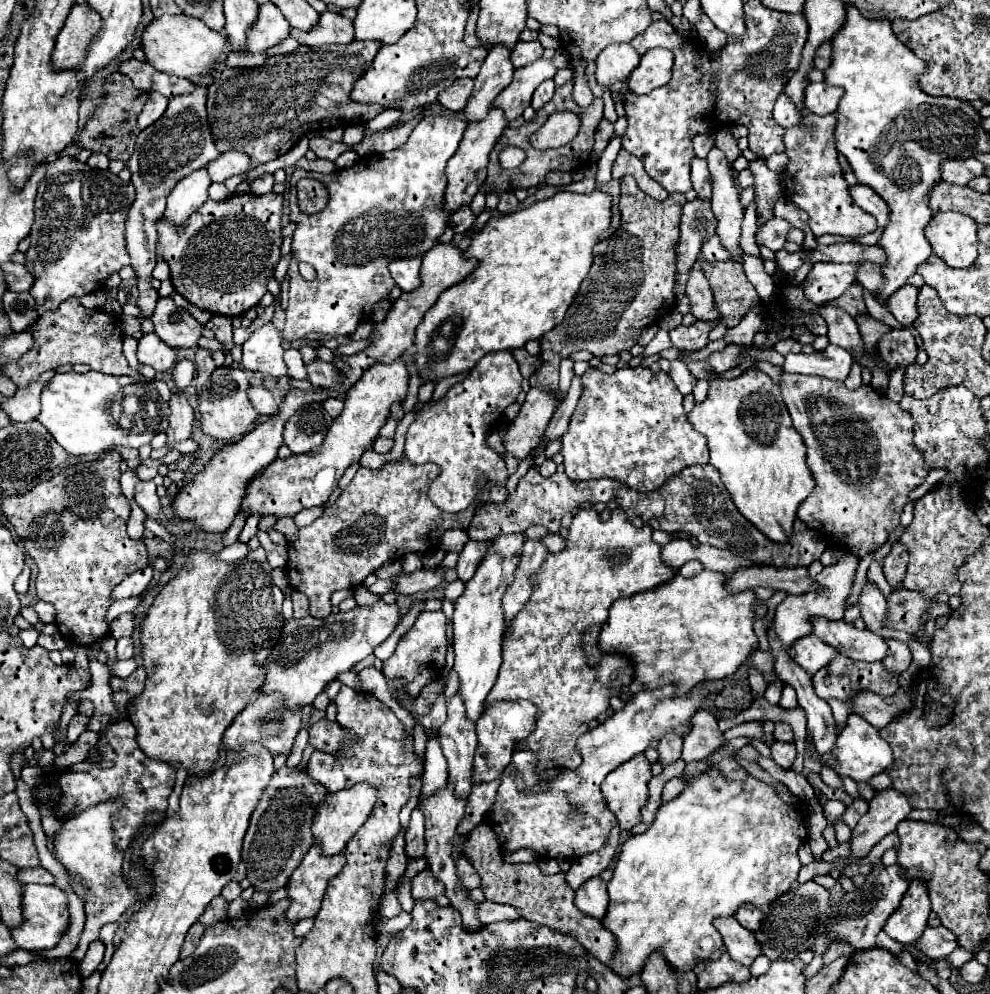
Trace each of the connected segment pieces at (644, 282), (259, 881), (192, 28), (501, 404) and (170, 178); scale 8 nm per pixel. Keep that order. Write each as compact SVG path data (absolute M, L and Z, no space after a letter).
M633 176L621 178L621 228L595 246L591 272L565 320L541 338L541 368L529 378L531 386L557 386L559 362L571 352L589 350L603 356L629 350L645 326L657 324L675 308L675 244L685 202L685 194L669 194L659 202L641 192Z
M283 766L275 774L277 776L271 778L259 806L251 816L251 826L245 834L241 856L241 860L247 864L247 878L251 886L255 890L269 892L275 892L289 882L293 870L313 846L313 812L327 796L327 790L313 782L305 770Z
M163 14L161 18L155 18L143 32L143 50L145 50L147 62L153 68L179 78L211 74L223 56L225 44L227 44L225 34L209 30L199 18L185 16L185 14L179 14L179 16Z
M509 350L487 354L479 360L479 364L475 364L475 368L469 372L469 376L465 380L461 380L449 388L449 392L443 396L443 400L427 402L421 408L421 412L417 414L415 422L409 426L407 440L405 440L407 460L411 460L411 464L435 462L441 466L441 474L429 484L429 490L427 490L429 500L437 508L441 508L445 512L463 512L477 498L477 494L483 490L477 486L479 480L485 478L489 484L505 484L507 482L509 472L505 468L505 462L495 450L491 450L487 446L487 434L489 434L491 426L495 426L495 422L503 416L503 410L509 404L513 404L515 398L519 396L521 380L523 380L523 376L521 376L519 366Z
M201 86L193 94L173 96L169 100L165 114L137 136L135 152L129 158L131 182L135 186L135 202L127 216L125 240L127 240L127 252L131 256L131 266L139 280L137 306L141 308L141 316L151 316L159 298L153 286L147 284L147 276L151 276L155 268L155 242L157 242L155 222L165 212L165 200L179 180L183 180L187 174L207 166L211 160L221 156L209 132L205 100L207 100L207 88Z

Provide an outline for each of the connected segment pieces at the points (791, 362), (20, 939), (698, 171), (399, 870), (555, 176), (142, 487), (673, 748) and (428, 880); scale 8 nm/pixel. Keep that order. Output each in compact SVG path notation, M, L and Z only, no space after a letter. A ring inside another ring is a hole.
M829 344L821 352L813 354L787 354L783 362L783 372L789 374L819 374L829 380L845 380L851 370L853 358L847 350Z
M25 884L23 886L23 914L25 920L19 928L15 928L13 940L23 950L49 950L55 948L65 930L69 928L69 904L67 904L67 892L63 892L57 886L39 886L39 884Z
M695 156L691 160L691 182L699 198L705 198L705 200L711 198L711 176L709 176L705 158Z
M400 828L400 832L397 838L393 840L393 846L391 849L391 856L387 862L387 878L385 883L385 892L389 893L390 890L397 888L400 877L404 874L408 860L405 854L405 832L403 828Z
M555 170L555 172L549 172L547 174L547 180L545 180L547 184L555 184L555 186L561 186L561 184L569 184L571 182L571 174L569 172L559 172L559 170Z
M149 480L149 482L139 482L137 488L135 488L135 502L143 508L143 512L151 518L151 520L161 520L165 522L165 518L161 518L161 500L155 492L155 484Z
M671 732L671 734L667 734L667 736L659 742L657 752L659 752L659 764L661 764L663 768L681 758L681 740L683 740L681 736L677 736L677 734Z
M425 868L411 880L411 896L415 900L435 900L439 894L445 894L443 884L433 878L431 870Z

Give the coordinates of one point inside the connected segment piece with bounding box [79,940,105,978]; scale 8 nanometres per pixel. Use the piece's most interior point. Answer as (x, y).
(94, 955)

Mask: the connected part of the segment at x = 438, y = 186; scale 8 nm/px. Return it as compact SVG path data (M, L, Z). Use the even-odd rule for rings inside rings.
M429 114L425 116L409 134L407 142L391 152L375 154L369 158L357 160L355 166L335 170L331 174L319 174L319 172L305 172L295 170L289 178L289 208L291 208L291 220L297 222L297 230L293 234L293 262L289 266L291 286L289 286L289 302L287 302L287 322L283 330L277 330L273 322L263 324L259 330L255 330L249 340L243 344L243 358L241 364L259 374L267 376L287 376L287 366L283 360L283 340L299 340L305 338L311 332L323 334L323 336L343 336L353 334L355 328L371 320L373 306L383 300L395 282L389 276L389 262L399 258L423 258L427 250L439 244L441 234L451 224L451 214L443 208L445 202L445 166L447 160L455 154L463 130L467 128L467 120L461 116L447 116L447 114ZM301 178L315 178L321 180L329 188L329 204L317 212L317 214L305 214L299 210L297 200L297 182ZM307 262L317 270L317 278L313 282L307 282L301 278L297 264ZM373 276L383 276L383 284L375 284Z

